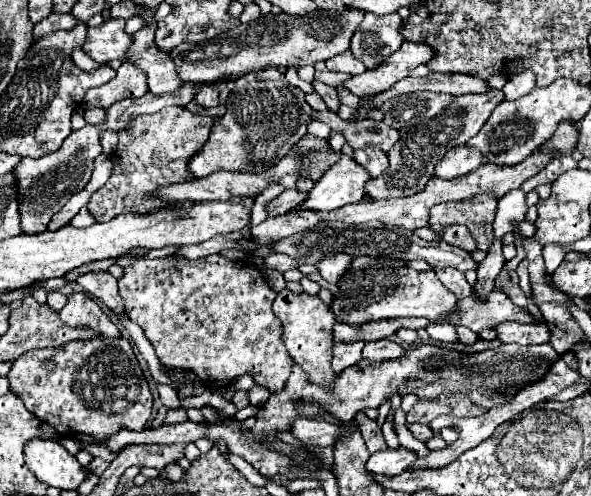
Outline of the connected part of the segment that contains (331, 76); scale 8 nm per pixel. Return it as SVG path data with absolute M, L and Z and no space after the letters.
M319 61L314 66L315 68L315 79L320 80L326 85L337 87L343 84L344 81L352 77L351 74L332 72L327 70L324 61Z

